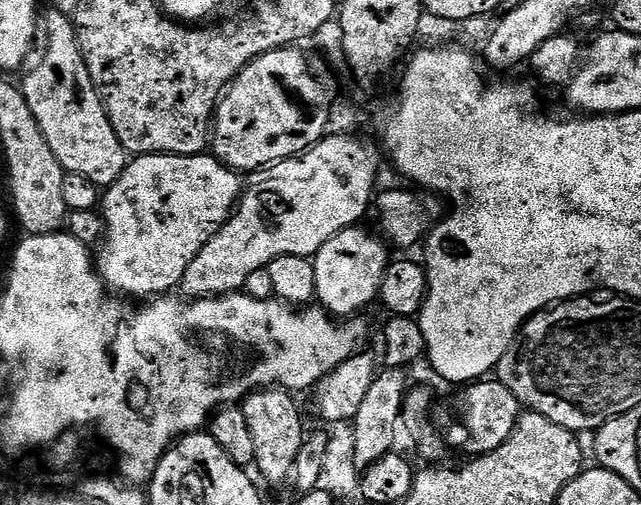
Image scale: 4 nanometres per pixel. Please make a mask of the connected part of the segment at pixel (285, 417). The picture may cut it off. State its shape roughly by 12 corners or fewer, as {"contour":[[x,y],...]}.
{"contour":[[259,389],[242,404],[254,435],[254,468],[289,483],[306,439],[285,389]]}

